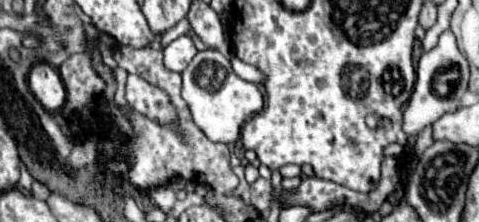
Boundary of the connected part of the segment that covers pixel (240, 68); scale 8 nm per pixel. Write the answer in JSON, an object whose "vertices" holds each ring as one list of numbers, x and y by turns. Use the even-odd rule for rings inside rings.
{"vertices":[[234,56,234,58,230,58,230,62,232,62,234,72,236,72,236,74,238,74,242,80,254,80,254,82,262,82,262,72,260,72,258,68,254,68,254,66,250,66,250,64,242,62,242,60,238,60,236,56]]}

